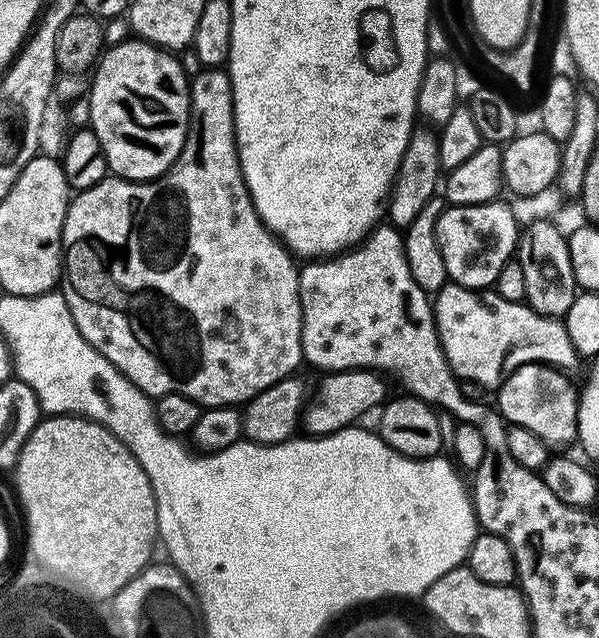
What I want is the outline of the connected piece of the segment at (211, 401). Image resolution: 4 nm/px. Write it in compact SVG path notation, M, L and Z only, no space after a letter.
M224 68L218 70L205 69L200 73L204 74L198 75L197 78L195 75L190 82L190 129L187 131L188 143L184 145L182 156L168 169L166 174L156 179L155 182L128 182L125 178L109 176L105 178L102 184L98 184L89 190L79 191L79 193L71 199L68 207L68 215L66 216L66 224L64 225L62 291L64 290L65 300L63 299L63 301L66 303L66 310L72 322L78 324L78 332L81 336L83 336L99 354L106 356L106 360L110 360L110 364L114 364L114 368L118 368L118 372L122 372L122 376L126 376L126 380L130 380L142 393L147 394L149 399L159 400L171 394L177 394L178 396L188 397L191 401L197 402L199 406L205 408L240 408L255 400L262 392L274 388L274 384L278 384L282 380L293 377L293 375L299 371L296 369L298 369L299 366L303 367L305 365L304 353L302 352L302 300L300 299L301 267L298 265L297 259L294 257L292 251L289 250L276 235L271 234L266 228L262 216L258 216L258 212L254 208L254 200L248 191L248 185L246 184L244 175L240 173L240 152L236 149L236 101L234 100L234 92L232 91L231 73Z

